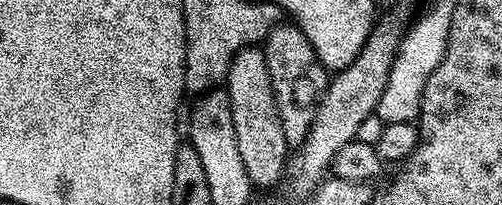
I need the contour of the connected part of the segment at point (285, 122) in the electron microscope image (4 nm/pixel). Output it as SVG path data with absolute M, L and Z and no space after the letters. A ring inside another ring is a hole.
M285 21L268 35L263 43L272 92L279 109L284 139L291 149L301 147L314 121L318 103L328 87L329 73L318 59L314 47L295 23Z

